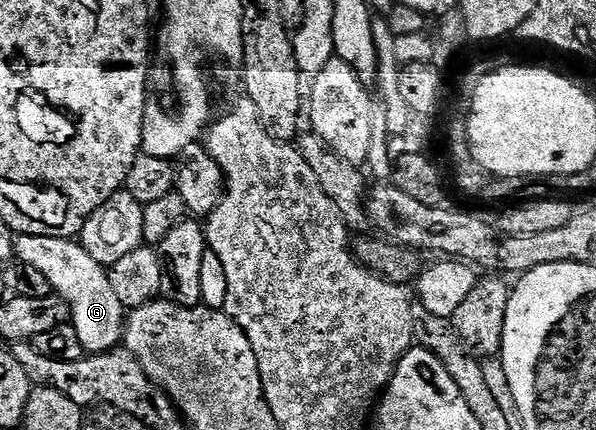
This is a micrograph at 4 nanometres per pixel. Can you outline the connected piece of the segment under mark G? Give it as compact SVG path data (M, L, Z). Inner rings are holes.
M21 234L16 238L16 258L23 265L38 268L38 272L50 280L53 291L68 305L70 325L78 332L84 351L88 354L107 354L123 343L126 307L110 285L108 270L94 260L94 256L90 256L79 241Z

